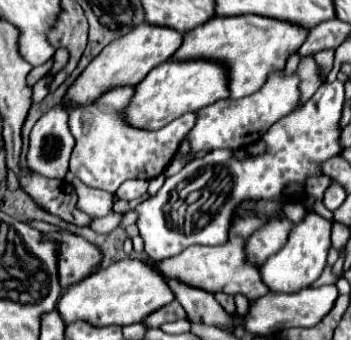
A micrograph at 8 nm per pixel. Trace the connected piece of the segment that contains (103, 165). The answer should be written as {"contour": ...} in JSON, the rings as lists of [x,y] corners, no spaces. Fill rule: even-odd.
{"contour":[[[119,87],[105,93],[101,99],[87,107],[75,107],[69,111],[69,129],[75,137],[75,149],[71,153],[69,171],[93,189],[103,189],[115,193],[117,187],[127,179],[153,179],[165,171],[165,167],[175,157],[185,131],[193,127],[193,113],[171,121],[167,127],[157,131],[133,129],[121,119],[125,103],[129,103],[133,87]]]}

